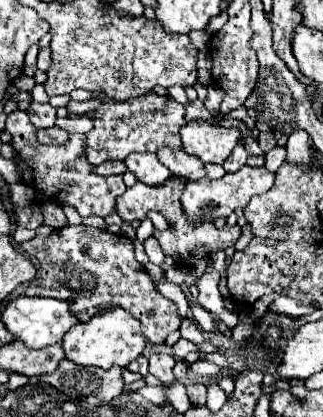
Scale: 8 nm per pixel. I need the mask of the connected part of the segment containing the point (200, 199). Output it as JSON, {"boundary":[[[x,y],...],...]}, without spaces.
{"boundary":[[[244,164],[238,172],[234,174],[224,174],[220,180],[210,180],[210,178],[200,178],[196,182],[188,182],[184,188],[184,194],[180,198],[182,210],[194,226],[200,222],[214,222],[216,218],[228,218],[230,212],[236,208],[244,208],[254,194],[266,192],[274,184],[274,172],[270,172],[266,166],[248,166]]]}

